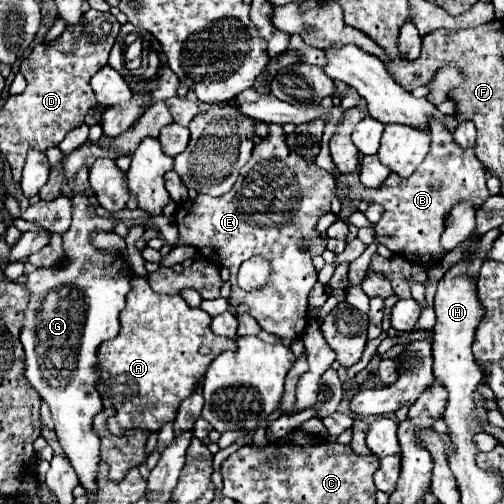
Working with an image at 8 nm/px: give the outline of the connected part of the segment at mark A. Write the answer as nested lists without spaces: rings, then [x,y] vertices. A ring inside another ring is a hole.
[[[143,277],[131,279],[127,307],[119,317],[119,335],[101,343],[97,353],[97,393],[105,407],[129,413],[137,429],[159,431],[167,421],[173,421],[179,403],[203,381],[209,363],[219,353],[237,349],[235,339],[211,333],[211,317],[203,309],[191,309],[181,295],[155,293]],[[201,349],[209,349],[209,353],[201,353]]]

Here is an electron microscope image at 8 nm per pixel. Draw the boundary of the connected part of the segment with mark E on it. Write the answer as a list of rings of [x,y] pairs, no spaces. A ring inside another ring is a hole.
[[[269,125],[269,137],[255,145],[251,159],[241,169],[229,193],[221,197],[197,195],[195,201],[183,201],[183,205],[177,207],[179,245],[189,243],[203,258],[231,271],[231,307],[247,305],[247,313],[255,317],[265,331],[295,341],[301,339],[307,327],[309,293],[317,283],[311,249],[315,255],[325,249],[325,241],[319,241],[315,225],[321,215],[329,213],[333,195],[333,175],[317,165],[307,165],[303,157],[295,157],[295,153],[287,149],[281,125]],[[299,241],[309,241],[309,249],[301,249]],[[253,255],[263,255],[271,263],[271,279],[269,285],[247,297],[247,291],[239,289],[237,269]]]

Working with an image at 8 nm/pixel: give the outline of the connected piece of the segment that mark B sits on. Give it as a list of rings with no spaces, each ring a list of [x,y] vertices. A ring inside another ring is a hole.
[[[431,117],[429,121],[433,143],[427,159],[419,165],[419,169],[411,177],[399,177],[397,173],[391,173],[383,187],[363,191],[365,199],[369,199],[371,203],[381,203],[385,209],[379,223],[375,223],[377,239],[389,251],[425,269],[433,269],[447,255],[439,239],[445,229],[449,211],[465,200],[471,201],[479,211],[481,205],[491,197],[491,191],[487,189],[487,169],[477,159],[473,149],[463,149],[441,119]]]

